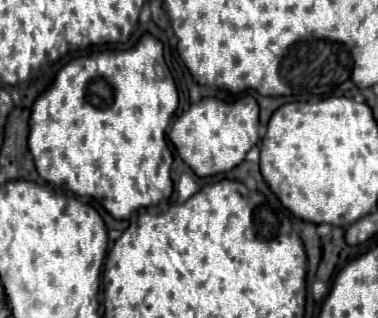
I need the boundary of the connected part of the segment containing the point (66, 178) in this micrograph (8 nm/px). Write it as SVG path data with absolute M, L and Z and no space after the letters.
M145 34L135 50L79 56L59 70L53 86L35 100L29 122L29 152L43 182L97 200L117 220L129 220L141 208L159 206L163 198L171 196L173 156L165 144L165 130L179 98L169 72L165 80L157 80L157 64L163 64L163 46L157 38Z

